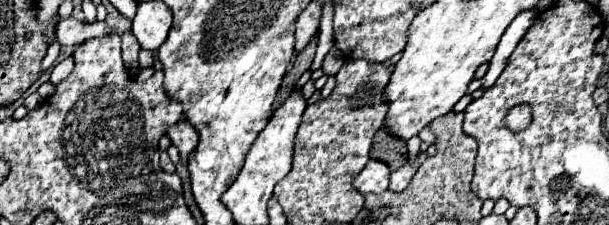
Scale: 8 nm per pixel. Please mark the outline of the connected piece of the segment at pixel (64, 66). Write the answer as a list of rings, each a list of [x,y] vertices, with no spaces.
[[[67,57],[67,59],[63,59],[53,71],[51,71],[51,77],[49,77],[49,81],[53,83],[53,85],[59,85],[69,73],[73,71],[73,59],[71,57]]]

